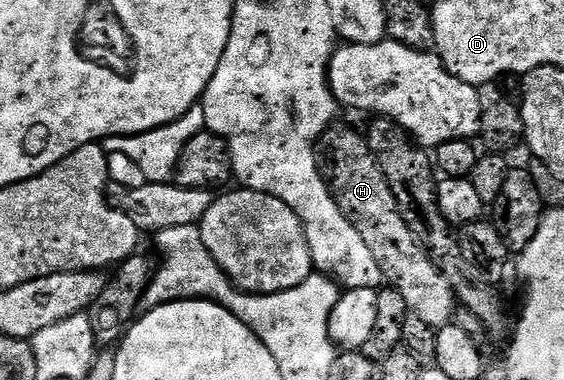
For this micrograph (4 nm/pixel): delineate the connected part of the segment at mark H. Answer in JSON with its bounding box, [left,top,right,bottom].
[319,127,459,329]

